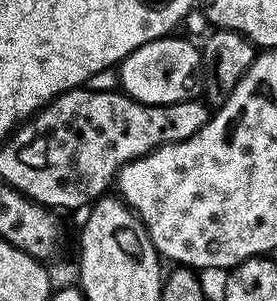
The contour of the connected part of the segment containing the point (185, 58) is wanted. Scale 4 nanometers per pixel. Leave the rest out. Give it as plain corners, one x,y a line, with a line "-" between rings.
177,34
162,36
159,40
152,40
143,46
139,46
127,58
122,60
119,65
119,88
125,95
130,96
132,100
137,100
141,104
174,104
190,99
189,79
193,75
202,71
201,66
201,48
198,47
192,39
184,38
180,40

